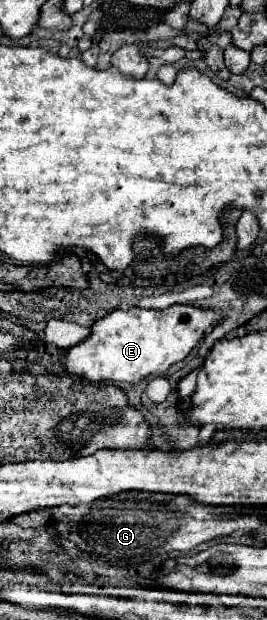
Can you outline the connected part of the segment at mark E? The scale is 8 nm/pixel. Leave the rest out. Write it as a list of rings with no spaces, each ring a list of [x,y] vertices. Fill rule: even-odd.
[[[172,305],[166,309],[116,309],[92,325],[88,339],[64,351],[62,365],[68,373],[82,375],[90,381],[110,379],[140,383],[148,375],[162,375],[170,365],[182,361],[218,319],[218,313],[196,309],[194,305]]]

